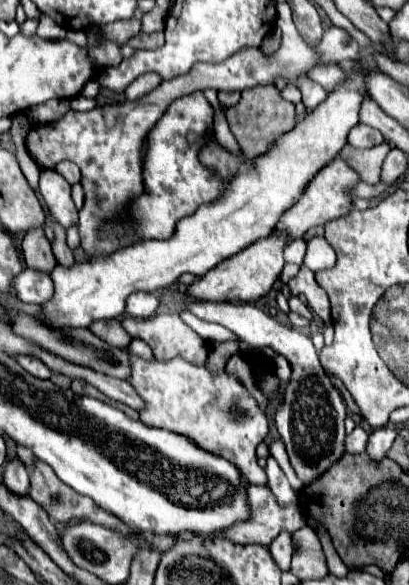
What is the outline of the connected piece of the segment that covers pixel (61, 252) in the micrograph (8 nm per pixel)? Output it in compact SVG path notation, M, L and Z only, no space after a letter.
M50 212L49 214L52 222L54 223L54 233L56 233L54 243L52 243L54 255L56 255L56 259L58 259L58 263L60 263L60 265L64 265L64 267L72 267L76 261L74 261L72 251L66 247L66 233L64 233L64 229L60 229L60 227L58 227L58 223L56 223Z

